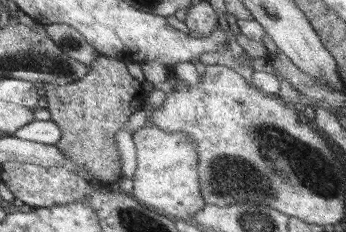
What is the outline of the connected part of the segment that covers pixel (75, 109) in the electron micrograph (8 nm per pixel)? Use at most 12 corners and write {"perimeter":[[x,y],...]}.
{"perimeter":[[100,55],[69,88],[47,87],[76,170],[124,176],[116,133],[147,92],[126,62]]}

